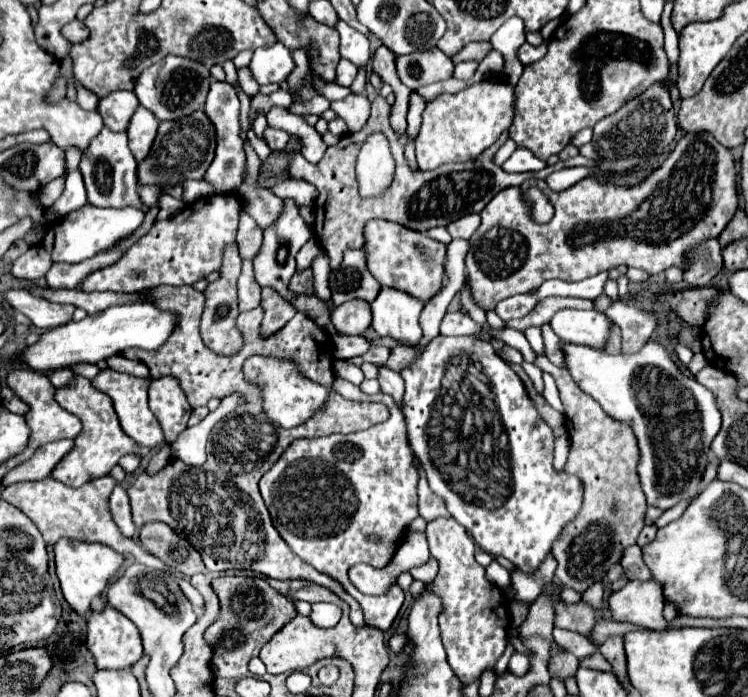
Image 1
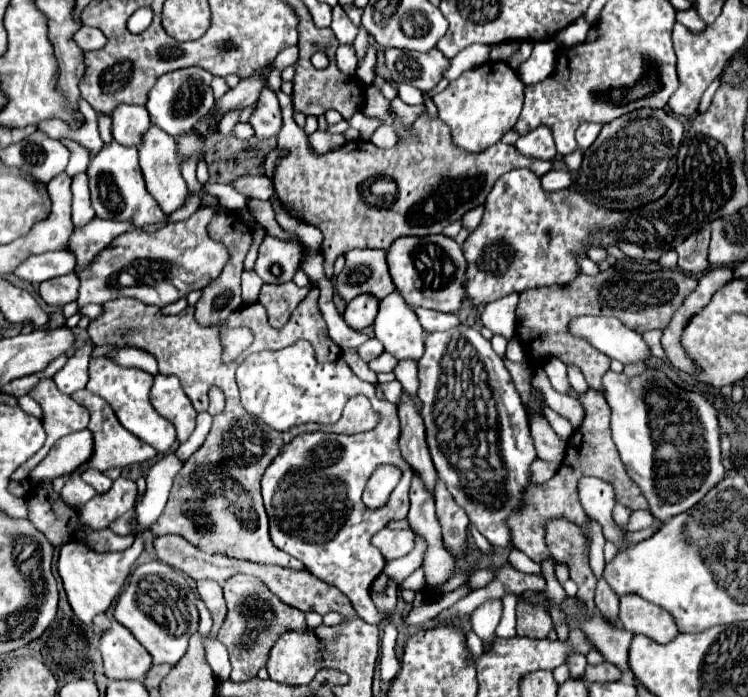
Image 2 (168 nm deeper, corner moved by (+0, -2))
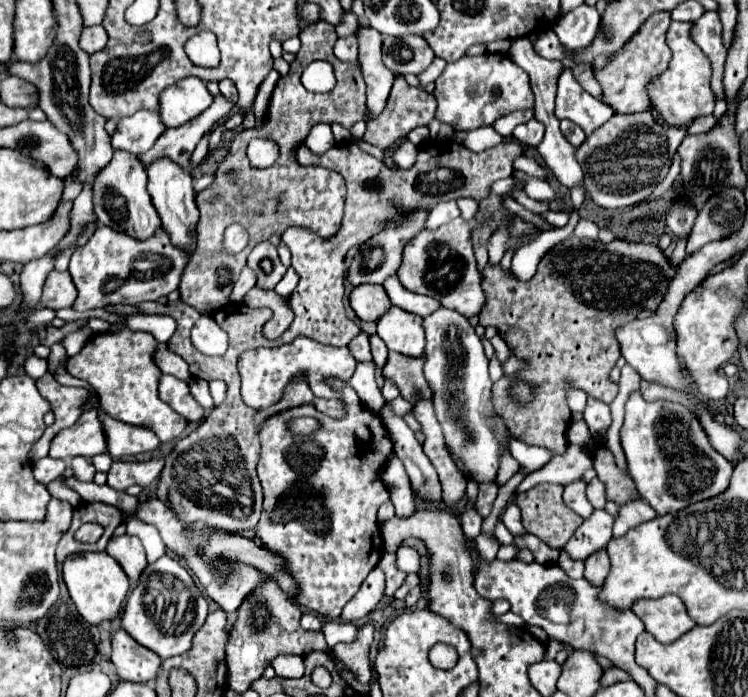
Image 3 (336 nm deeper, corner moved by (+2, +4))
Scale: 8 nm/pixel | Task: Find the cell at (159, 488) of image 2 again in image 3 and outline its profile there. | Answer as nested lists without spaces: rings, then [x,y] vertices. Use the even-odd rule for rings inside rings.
[[[82,552],[68,556],[64,562],[64,582],[80,616],[90,624],[114,620],[120,616],[128,594],[128,576],[122,566],[106,552]]]

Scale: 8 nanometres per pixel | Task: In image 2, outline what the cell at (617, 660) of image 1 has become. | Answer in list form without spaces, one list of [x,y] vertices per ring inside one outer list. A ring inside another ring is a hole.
[[[598,580],[598,588],[596,588],[596,608],[600,610],[602,618],[616,624],[618,622],[618,596],[614,594],[614,590],[606,584],[606,580]]]

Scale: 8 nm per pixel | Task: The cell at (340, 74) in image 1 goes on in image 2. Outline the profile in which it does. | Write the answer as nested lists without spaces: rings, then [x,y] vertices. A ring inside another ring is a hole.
[[[340,46],[338,52],[336,52],[336,62],[338,62],[340,72],[344,72],[348,76],[354,76],[358,62],[356,62],[356,54],[354,54],[352,46]]]

